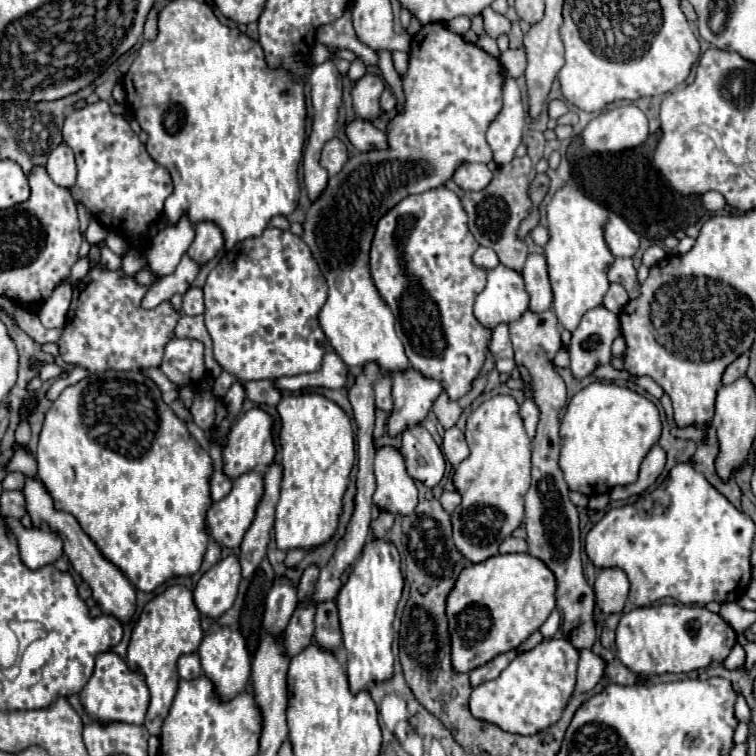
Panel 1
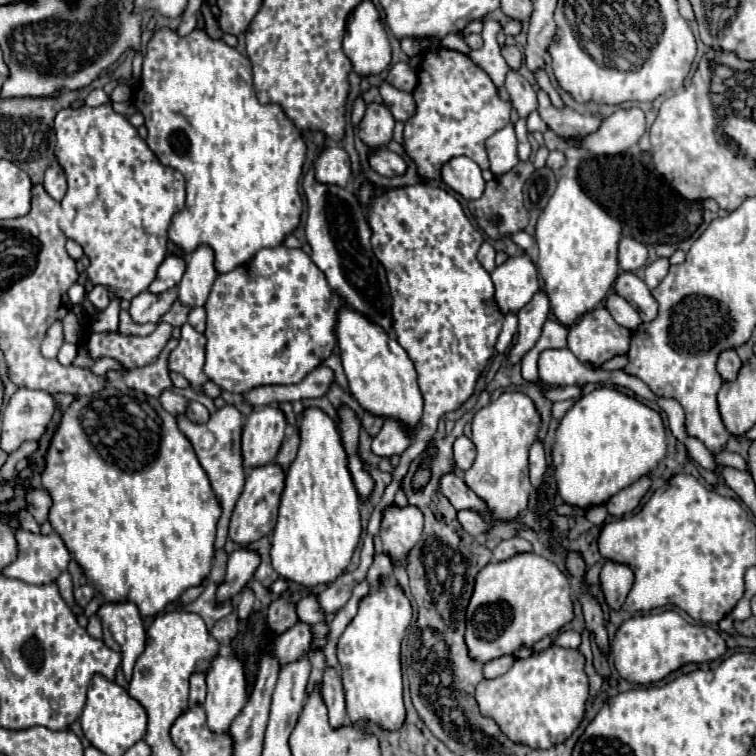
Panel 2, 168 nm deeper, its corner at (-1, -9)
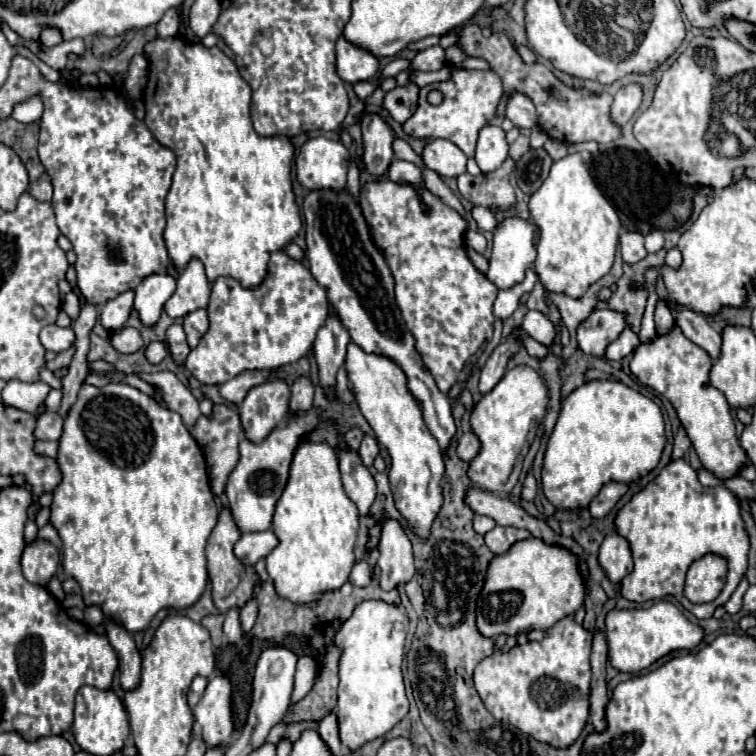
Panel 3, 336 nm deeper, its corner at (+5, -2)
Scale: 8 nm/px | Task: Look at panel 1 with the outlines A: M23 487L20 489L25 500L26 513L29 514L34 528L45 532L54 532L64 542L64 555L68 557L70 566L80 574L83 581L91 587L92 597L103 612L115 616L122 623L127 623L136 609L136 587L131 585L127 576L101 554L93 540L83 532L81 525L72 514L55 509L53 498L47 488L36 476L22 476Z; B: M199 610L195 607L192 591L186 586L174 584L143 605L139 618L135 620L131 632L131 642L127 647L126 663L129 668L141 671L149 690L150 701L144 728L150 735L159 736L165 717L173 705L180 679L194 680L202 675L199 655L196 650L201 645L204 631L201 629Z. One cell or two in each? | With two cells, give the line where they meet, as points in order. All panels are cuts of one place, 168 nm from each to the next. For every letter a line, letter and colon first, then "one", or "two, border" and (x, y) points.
A: one
B: two, border (195, 651), (184, 653), (177, 660), (176, 667), (180, 678)

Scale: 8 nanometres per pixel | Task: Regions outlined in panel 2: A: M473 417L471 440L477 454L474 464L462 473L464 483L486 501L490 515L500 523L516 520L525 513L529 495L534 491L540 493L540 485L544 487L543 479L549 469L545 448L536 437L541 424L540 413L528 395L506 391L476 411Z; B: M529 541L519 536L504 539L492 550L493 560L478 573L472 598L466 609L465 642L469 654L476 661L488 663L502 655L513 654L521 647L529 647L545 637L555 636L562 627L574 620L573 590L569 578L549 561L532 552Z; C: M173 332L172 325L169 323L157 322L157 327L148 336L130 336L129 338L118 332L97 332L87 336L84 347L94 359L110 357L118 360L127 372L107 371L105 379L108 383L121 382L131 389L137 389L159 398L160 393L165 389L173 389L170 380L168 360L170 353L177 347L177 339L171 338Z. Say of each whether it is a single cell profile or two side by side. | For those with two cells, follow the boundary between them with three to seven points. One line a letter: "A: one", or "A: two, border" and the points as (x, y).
A: two, border (537, 439), (528, 451), (528, 477), (534, 490)
B: two, border (531, 552), (519, 552), (503, 560), (493, 560)
C: two, border (170, 337), (153, 361), (144, 366), (127, 370)

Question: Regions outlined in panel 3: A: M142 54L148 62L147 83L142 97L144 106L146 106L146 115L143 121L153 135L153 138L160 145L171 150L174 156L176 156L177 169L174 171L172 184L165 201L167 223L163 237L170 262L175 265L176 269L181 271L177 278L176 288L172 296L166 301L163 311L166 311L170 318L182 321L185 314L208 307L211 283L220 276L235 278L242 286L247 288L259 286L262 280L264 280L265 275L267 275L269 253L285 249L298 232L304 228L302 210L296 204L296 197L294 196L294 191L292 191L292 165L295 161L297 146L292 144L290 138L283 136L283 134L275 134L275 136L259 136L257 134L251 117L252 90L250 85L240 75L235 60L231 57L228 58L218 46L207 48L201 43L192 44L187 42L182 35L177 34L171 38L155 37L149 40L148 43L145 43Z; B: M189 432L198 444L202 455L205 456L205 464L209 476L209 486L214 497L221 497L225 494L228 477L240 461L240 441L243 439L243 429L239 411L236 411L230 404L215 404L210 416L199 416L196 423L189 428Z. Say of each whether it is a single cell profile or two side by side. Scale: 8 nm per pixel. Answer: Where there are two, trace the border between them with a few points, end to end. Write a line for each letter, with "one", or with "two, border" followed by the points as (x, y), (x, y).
A: two, border (180, 269), (193, 257), (196, 257), (203, 265), (205, 276), (211, 282)
B: one

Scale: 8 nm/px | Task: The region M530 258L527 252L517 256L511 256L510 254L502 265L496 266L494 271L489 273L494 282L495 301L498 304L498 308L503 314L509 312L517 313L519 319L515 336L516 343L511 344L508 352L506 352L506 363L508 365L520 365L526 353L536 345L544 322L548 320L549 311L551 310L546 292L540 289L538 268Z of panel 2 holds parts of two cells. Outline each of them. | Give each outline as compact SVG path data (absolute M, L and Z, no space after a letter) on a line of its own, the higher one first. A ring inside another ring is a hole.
M527 252L511 256L496 266L491 275L495 288L495 301L503 314L517 313L527 305L540 289L539 272Z
M541 289L527 305L524 305L517 312L519 324L515 336L516 343L511 344L508 352L506 352L508 365L520 365L526 353L536 345L544 322L548 320L550 310L550 301L546 292Z

